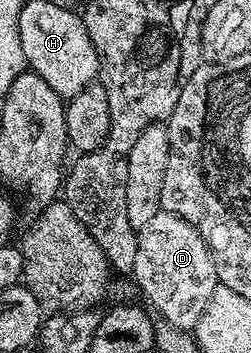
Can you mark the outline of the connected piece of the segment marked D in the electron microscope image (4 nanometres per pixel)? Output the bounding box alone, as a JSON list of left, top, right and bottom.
[132,210,219,330]

